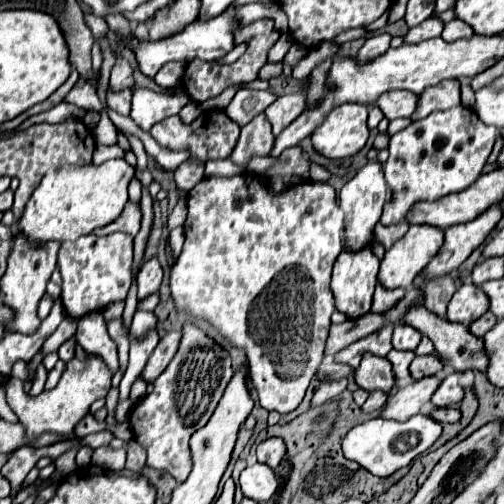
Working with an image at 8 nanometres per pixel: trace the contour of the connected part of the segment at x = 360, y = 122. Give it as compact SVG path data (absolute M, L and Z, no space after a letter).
M345 103L335 107L311 137L315 149L325 157L343 159L355 155L369 137L367 105Z

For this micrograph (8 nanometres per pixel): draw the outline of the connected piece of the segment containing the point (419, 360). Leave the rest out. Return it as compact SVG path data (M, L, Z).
M431 353L431 355L419 355L419 357L413 359L409 369L411 369L413 379L421 379L421 377L435 375L435 373L443 371L443 361L435 353Z

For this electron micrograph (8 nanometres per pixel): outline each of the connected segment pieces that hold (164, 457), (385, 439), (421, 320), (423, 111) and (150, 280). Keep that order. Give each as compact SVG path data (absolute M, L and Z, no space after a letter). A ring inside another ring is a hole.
M185 325L175 359L155 379L153 391L141 397L129 415L135 441L147 451L149 467L169 471L179 483L187 479L191 471L189 437L209 421L231 377L233 369L229 353L209 339L201 329Z
M413 415L407 421L395 421L395 419L383 419L375 417L367 423L361 423L353 427L345 439L343 439L343 455L347 459L353 459L361 463L367 471L371 471L377 477L389 477L401 467L407 467L417 455L425 453L443 433L443 425L435 421L431 415Z
M411 307L409 313L405 315L405 323L411 325L411 327L417 327L423 335L427 335L433 341L435 351L445 359L445 365L453 367L455 371L465 371L465 369L487 371L487 367L489 367L489 355L483 351L483 339L481 337L475 337L469 331L467 325L445 321L445 319L433 315L431 311L427 311L425 307ZM471 353L477 353L477 355L473 359L469 359Z
M447 79L441 81L437 87L429 87L421 93L417 111L413 113L413 119L423 119L433 111L451 109L461 103L461 83L459 79Z
M151 257L149 261L145 261L139 269L139 275L137 275L137 285L139 285L139 299L151 295L151 293L157 293L159 285L161 285L161 279L163 279L163 269L159 265L159 259L157 257Z

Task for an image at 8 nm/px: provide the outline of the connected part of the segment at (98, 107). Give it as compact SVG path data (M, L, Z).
M89 82L83 85L83 87L74 86L64 100L84 108L86 111L101 112L104 107L96 89Z

